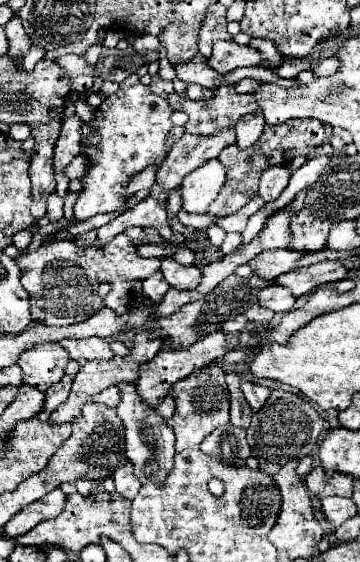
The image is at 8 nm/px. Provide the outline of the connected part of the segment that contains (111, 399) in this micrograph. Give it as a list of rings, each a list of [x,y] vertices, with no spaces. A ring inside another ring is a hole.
[[[109,386],[105,392],[101,392],[93,398],[93,402],[103,402],[107,406],[117,406],[119,400],[121,400],[121,392],[117,390],[117,386]]]

